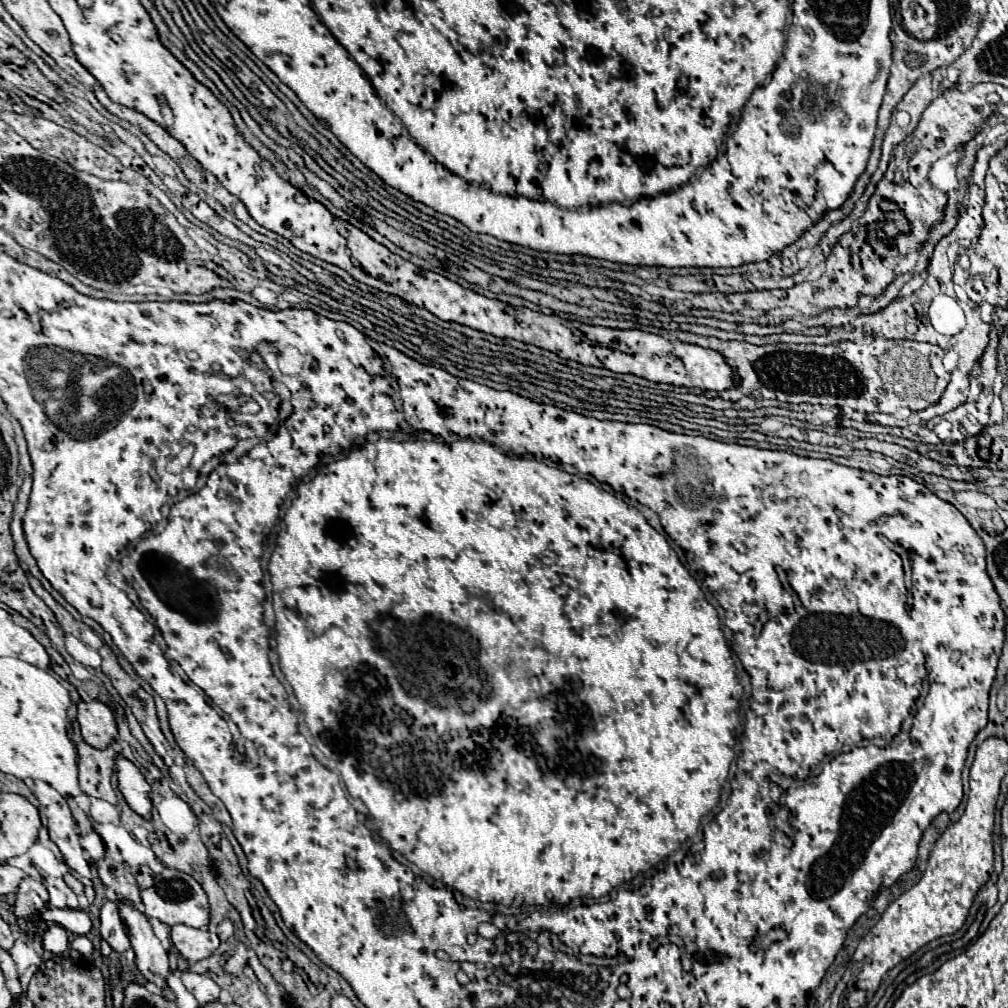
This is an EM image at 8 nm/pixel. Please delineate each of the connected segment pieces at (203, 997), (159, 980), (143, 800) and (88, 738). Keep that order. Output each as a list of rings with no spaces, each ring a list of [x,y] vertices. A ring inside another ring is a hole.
[[[185,972],[181,976],[185,988],[199,1000],[199,1004],[209,1004],[213,1000],[219,998],[219,986],[205,974],[193,974],[193,972]]]
[[[119,902],[119,914],[127,926],[131,948],[135,950],[141,974],[163,990],[167,986],[167,976],[171,972],[167,950],[153,934],[153,928],[149,926],[147,918],[141,912],[137,912],[133,904]]]
[[[117,756],[117,776],[119,776],[119,790],[123,798],[127,800],[129,808],[137,812],[141,818],[151,820],[151,810],[153,810],[153,794],[151,786],[147,784],[145,776],[139,772],[139,768],[129,762],[123,756]]]
[[[81,700],[77,708],[77,722],[81,726],[85,742],[97,750],[105,750],[117,738],[117,722],[113,718],[113,712],[97,700]]]

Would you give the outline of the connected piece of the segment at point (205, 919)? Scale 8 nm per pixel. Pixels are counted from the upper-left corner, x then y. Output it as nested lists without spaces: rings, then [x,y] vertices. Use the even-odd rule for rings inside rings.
[[[165,868],[161,874],[155,876],[155,884],[151,888],[141,890],[141,900],[145,904],[147,916],[153,916],[153,918],[161,920],[163,924],[169,924],[169,926],[185,924],[185,926],[193,926],[193,928],[203,928],[209,924],[207,896],[205,896],[203,888],[199,886],[199,882],[185,872]]]

